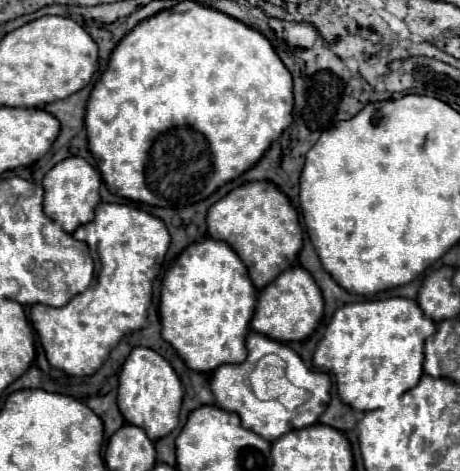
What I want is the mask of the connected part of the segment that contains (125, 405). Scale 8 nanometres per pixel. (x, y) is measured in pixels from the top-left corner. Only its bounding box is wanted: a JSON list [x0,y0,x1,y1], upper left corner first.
[118,347,182,441]

